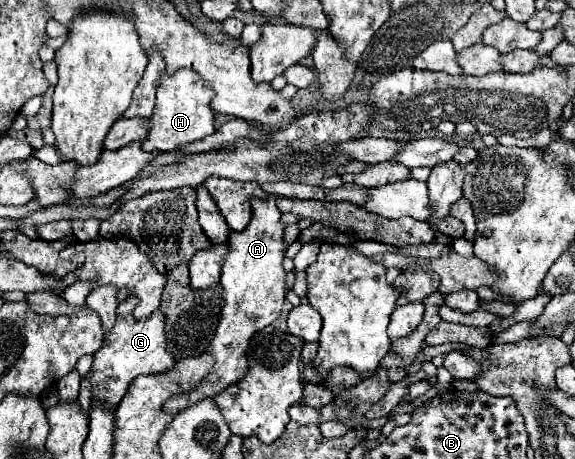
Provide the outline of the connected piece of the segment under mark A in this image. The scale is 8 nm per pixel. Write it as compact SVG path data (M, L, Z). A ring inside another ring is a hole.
M269 195L267 201L253 199L253 219L243 231L233 231L229 235L229 253L223 261L221 269L221 287L223 287L223 309L219 317L219 325L215 331L213 341L209 343L207 351L215 357L215 365L211 367L209 375L189 393L181 393L171 397L163 411L175 417L179 411L203 401L205 397L215 397L217 393L225 391L229 385L239 383L247 373L247 345L255 331L271 325L283 307L285 301L285 271L283 271L283 229L285 225L279 221L281 213L275 205L277 195Z

